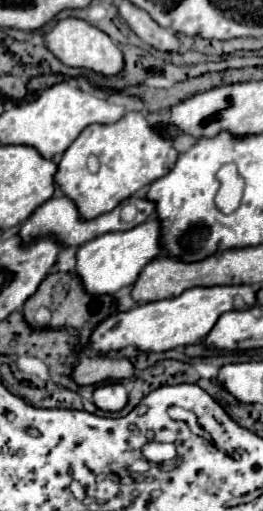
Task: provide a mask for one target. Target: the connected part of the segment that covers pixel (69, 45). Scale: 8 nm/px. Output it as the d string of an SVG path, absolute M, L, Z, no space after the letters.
M63 18L43 36L45 46L67 66L89 68L105 76L117 76L123 70L123 54L121 48L99 28L87 24L79 18Z

